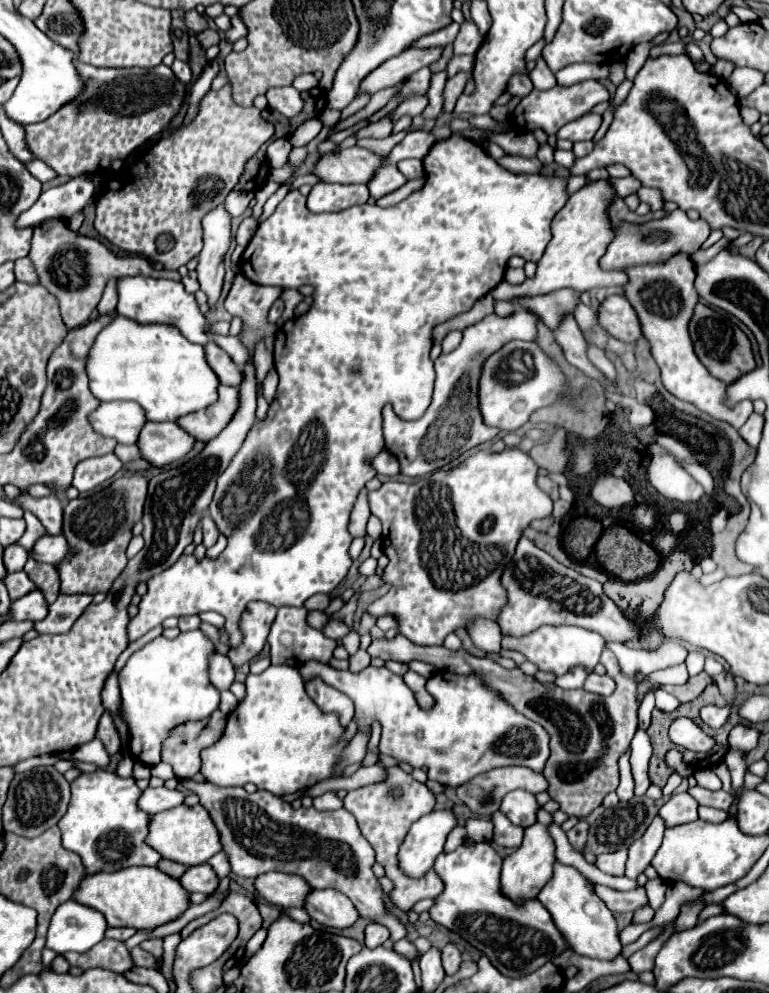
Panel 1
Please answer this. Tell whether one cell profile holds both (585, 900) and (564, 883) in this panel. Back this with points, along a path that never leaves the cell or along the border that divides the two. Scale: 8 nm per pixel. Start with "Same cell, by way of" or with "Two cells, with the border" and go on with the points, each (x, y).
Same cell, by way of (573, 891)

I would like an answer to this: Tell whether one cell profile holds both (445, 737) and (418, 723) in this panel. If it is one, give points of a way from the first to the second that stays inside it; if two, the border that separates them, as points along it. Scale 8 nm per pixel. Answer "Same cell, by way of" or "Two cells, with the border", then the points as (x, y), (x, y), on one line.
Same cell, by way of (447, 727)

